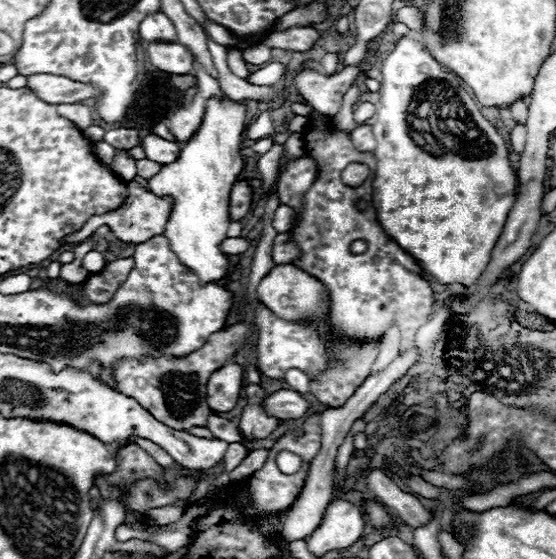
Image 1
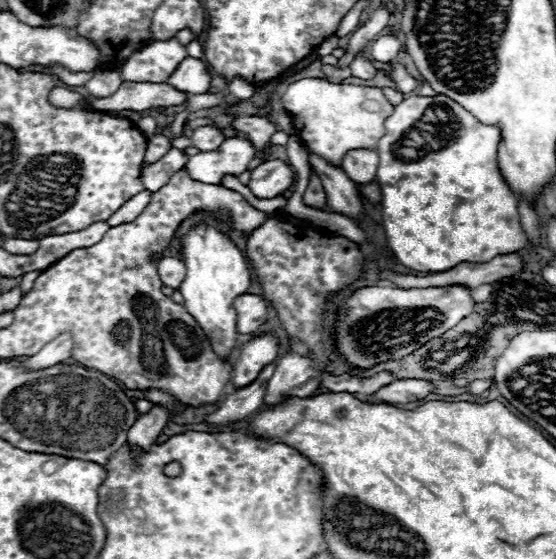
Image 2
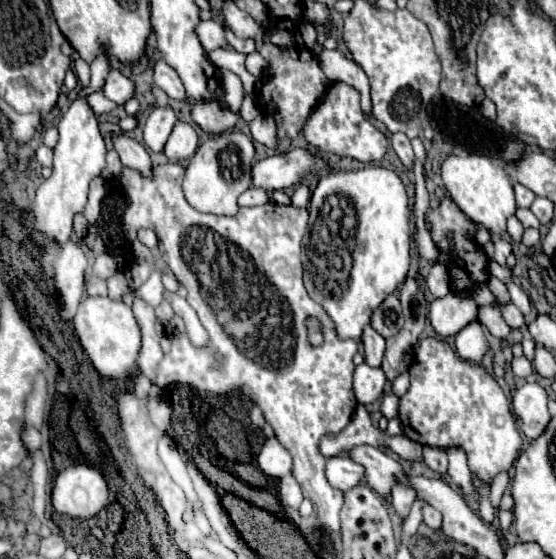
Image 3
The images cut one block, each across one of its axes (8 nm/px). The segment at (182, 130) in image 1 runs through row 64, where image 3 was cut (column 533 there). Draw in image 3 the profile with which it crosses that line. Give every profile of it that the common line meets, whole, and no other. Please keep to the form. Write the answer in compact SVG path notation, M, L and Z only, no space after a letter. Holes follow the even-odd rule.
M514 180L514 192L516 192L516 206L518 208L530 208L530 204L534 202L536 194L532 190L528 190L526 186L522 186L520 182Z

